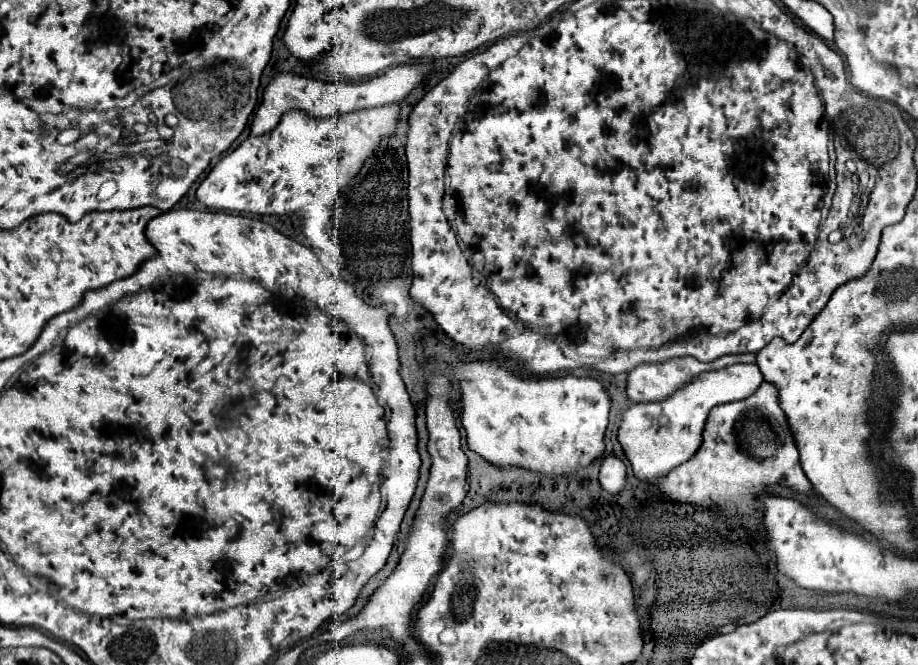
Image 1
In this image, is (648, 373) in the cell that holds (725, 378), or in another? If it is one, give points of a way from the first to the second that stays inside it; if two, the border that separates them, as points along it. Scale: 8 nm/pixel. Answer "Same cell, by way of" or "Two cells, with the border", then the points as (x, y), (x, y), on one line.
Two cells, with the border (658, 402), (659, 400), (670, 398), (679, 388), (686, 386), (692, 379), (698, 378), (705, 372), (719, 371), (721, 368), (740, 363), (749, 364)

